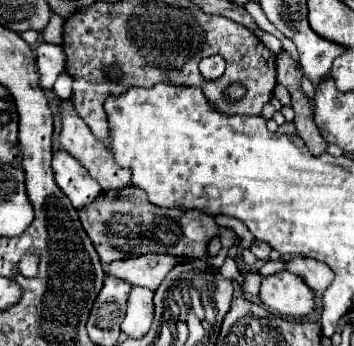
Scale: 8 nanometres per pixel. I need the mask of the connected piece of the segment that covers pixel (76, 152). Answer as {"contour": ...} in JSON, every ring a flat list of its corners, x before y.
{"contour":[[58,100,60,102,60,108,62,108,62,132,60,132,60,144,62,148,74,156,84,168,86,172,102,186,102,190,120,190,120,188,126,188,130,186,130,168,122,168,116,164,114,160,114,154,110,152,108,144,94,138,94,134,90,132,90,128,86,128,86,122,82,118,78,118,78,114,74,112,70,100]]}

